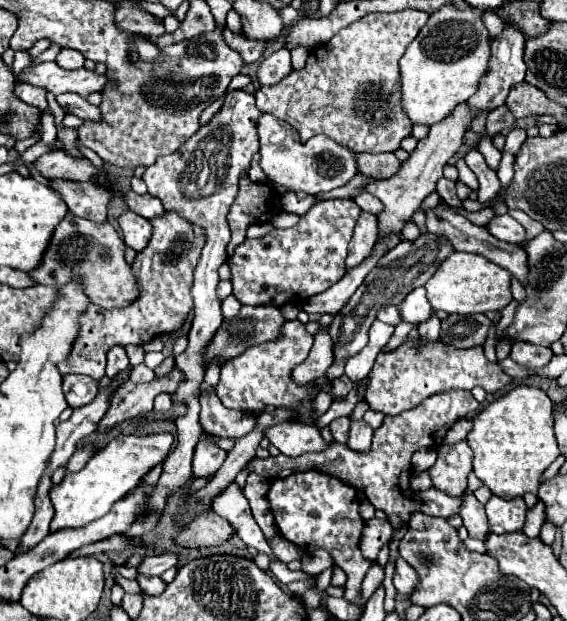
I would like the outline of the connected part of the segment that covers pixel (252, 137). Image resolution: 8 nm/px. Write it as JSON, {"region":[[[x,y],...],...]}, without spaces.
{"region":[[[243,89],[227,91],[221,109],[213,115],[209,123],[205,123],[179,151],[173,155],[167,155],[163,159],[157,159],[151,167],[145,169],[143,181],[147,183],[149,195],[161,199],[161,203],[169,209],[187,219],[191,225],[201,227],[205,231],[207,243],[201,251],[201,259],[195,267],[195,279],[191,287],[191,295],[195,299],[195,309],[193,309],[193,325],[189,329],[189,345],[183,353],[175,355],[177,369],[183,373],[183,381],[179,383],[173,401],[185,407],[185,413],[175,419],[177,427],[177,449],[165,459],[163,463],[163,475],[155,487],[155,495],[151,495],[151,507],[155,507],[155,515],[147,519],[147,523],[135,523],[131,531],[125,535],[129,539],[141,539],[147,531],[151,531],[157,523],[159,517],[165,509],[167,495],[181,487],[189,477],[191,477],[191,459],[197,441],[203,435],[201,423],[199,423],[199,387],[205,377],[205,361],[207,361],[207,347],[211,339],[215,337],[215,331],[223,323],[221,315],[221,303],[217,301],[215,289],[219,283],[217,269],[227,261],[227,245],[231,237],[229,221],[227,215],[231,211],[231,205],[239,193],[239,179],[247,175],[249,165],[253,155],[259,151],[259,141],[257,141],[257,119],[263,115],[255,107],[255,97]]]}

